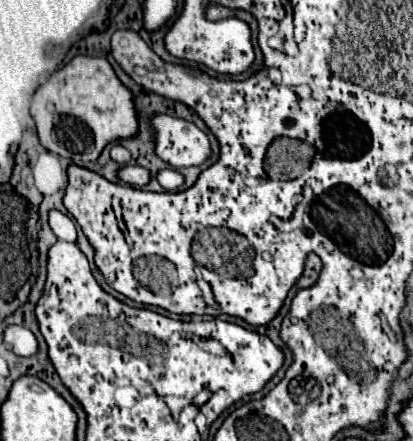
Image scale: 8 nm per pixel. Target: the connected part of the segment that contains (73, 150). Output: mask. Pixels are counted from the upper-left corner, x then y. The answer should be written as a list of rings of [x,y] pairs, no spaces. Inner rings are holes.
[[[76,56],[34,92],[30,112],[36,120],[42,146],[80,164],[98,160],[110,142],[138,134],[138,116],[132,98],[132,92],[118,80],[106,58]]]

